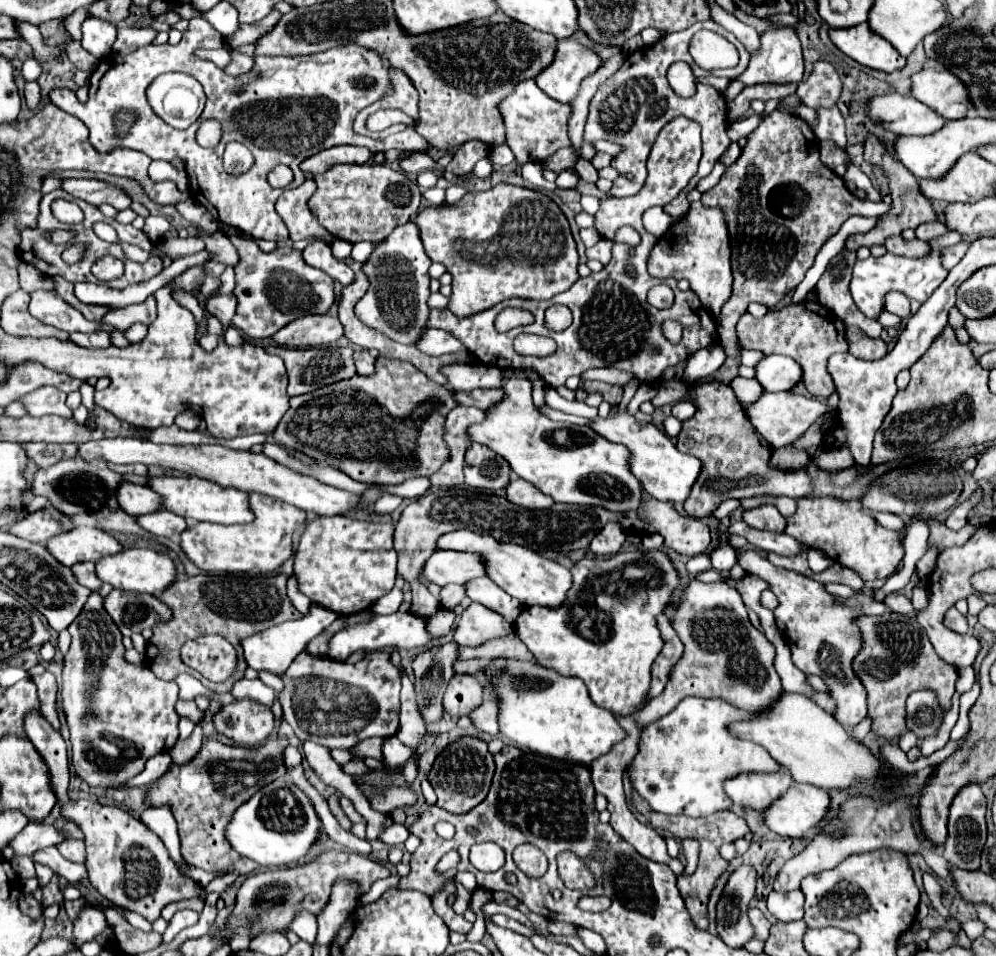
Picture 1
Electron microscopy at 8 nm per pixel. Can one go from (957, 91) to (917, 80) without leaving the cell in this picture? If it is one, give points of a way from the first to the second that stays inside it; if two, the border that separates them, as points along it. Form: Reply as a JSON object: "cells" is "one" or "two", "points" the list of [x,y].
{"cells":"one","points":[[953,95]]}

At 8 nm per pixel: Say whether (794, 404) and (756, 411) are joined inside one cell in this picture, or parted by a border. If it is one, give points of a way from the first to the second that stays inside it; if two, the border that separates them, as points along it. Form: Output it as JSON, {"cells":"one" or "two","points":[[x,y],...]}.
{"cells":"one","points":[[775,405]]}

